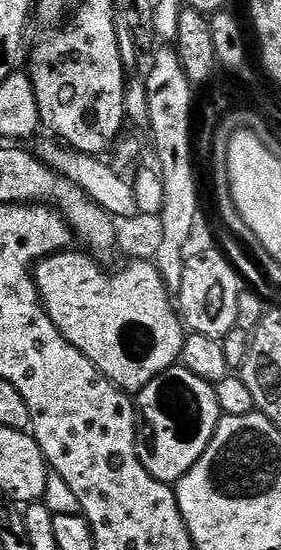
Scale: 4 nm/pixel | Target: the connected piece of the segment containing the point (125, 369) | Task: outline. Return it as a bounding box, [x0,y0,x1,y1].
[33,251,185,394]

